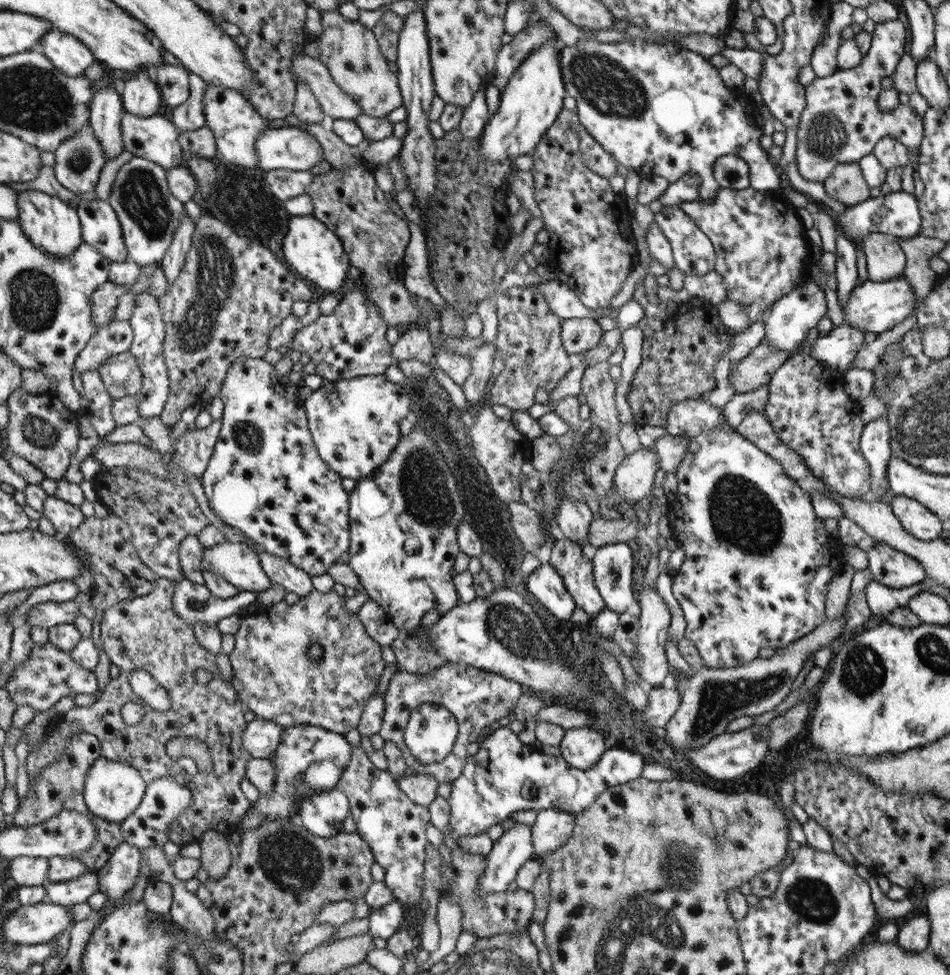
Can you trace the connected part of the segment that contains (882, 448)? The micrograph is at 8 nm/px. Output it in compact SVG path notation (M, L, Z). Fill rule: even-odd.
M886 414L865 423L860 446L865 459L870 465L870 496L873 498L888 492L888 463L892 456L890 446L890 425Z

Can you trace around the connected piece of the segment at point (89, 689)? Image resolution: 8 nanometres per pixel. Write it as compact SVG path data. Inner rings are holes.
M45 643L43 646L34 644L29 654L29 659L12 671L10 682L6 689L10 698L18 707L30 706L35 714L53 709L55 704L66 696L70 698L82 697L96 693L99 688L99 680L94 671L86 670L77 663L69 651L55 647L52 643Z

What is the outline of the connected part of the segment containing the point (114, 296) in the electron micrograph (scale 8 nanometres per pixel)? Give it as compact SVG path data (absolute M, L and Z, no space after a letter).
M108 280L93 292L93 322L98 324L98 329L114 320L118 297L129 292L129 289L130 286L118 285Z

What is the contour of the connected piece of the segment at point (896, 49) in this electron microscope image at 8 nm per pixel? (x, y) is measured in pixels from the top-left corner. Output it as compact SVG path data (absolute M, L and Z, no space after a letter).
M899 19L876 23L871 34L874 40L869 51L862 57L862 62L854 68L840 69L824 78L814 78L805 86L805 107L801 112L796 135L795 160L798 172L802 178L812 182L824 182L838 163L857 162L867 154L872 153L874 146L880 138L886 135L896 137L906 146L917 160L918 150L924 136L924 123L922 117L915 115L908 105L898 105L895 110L880 110L877 98L882 90L882 78L893 76L900 59L904 56L906 46L906 28Z

